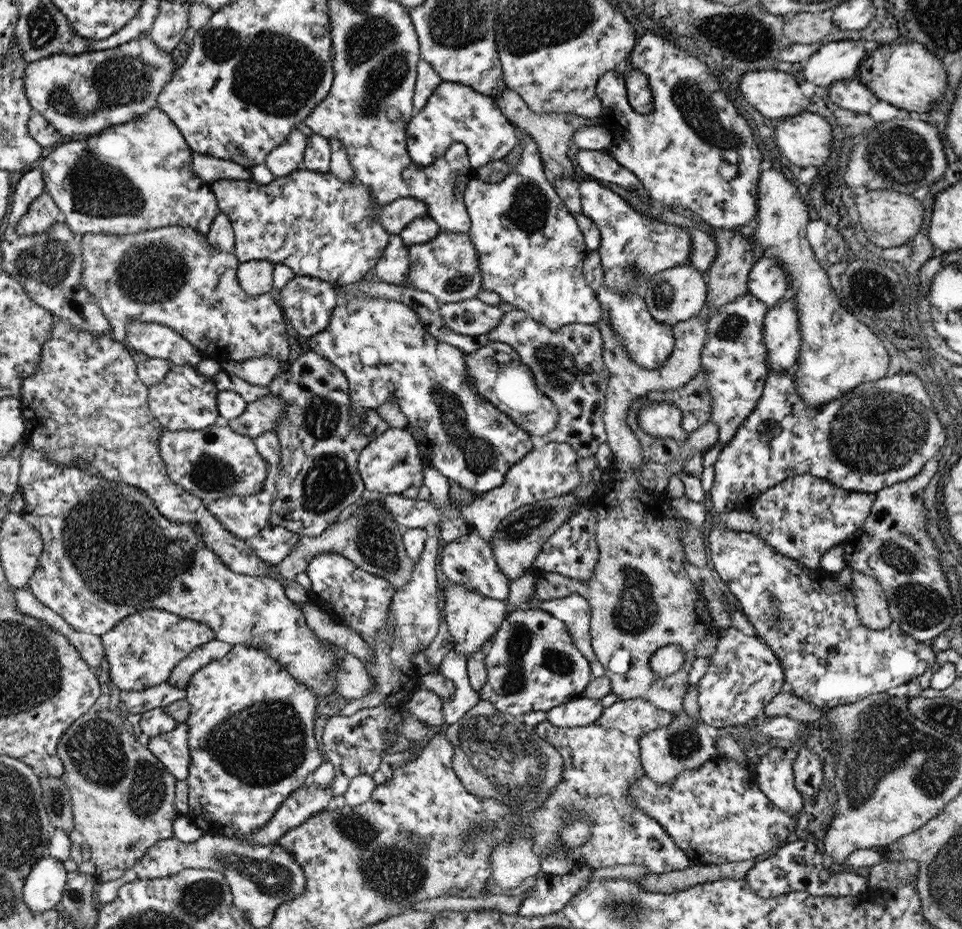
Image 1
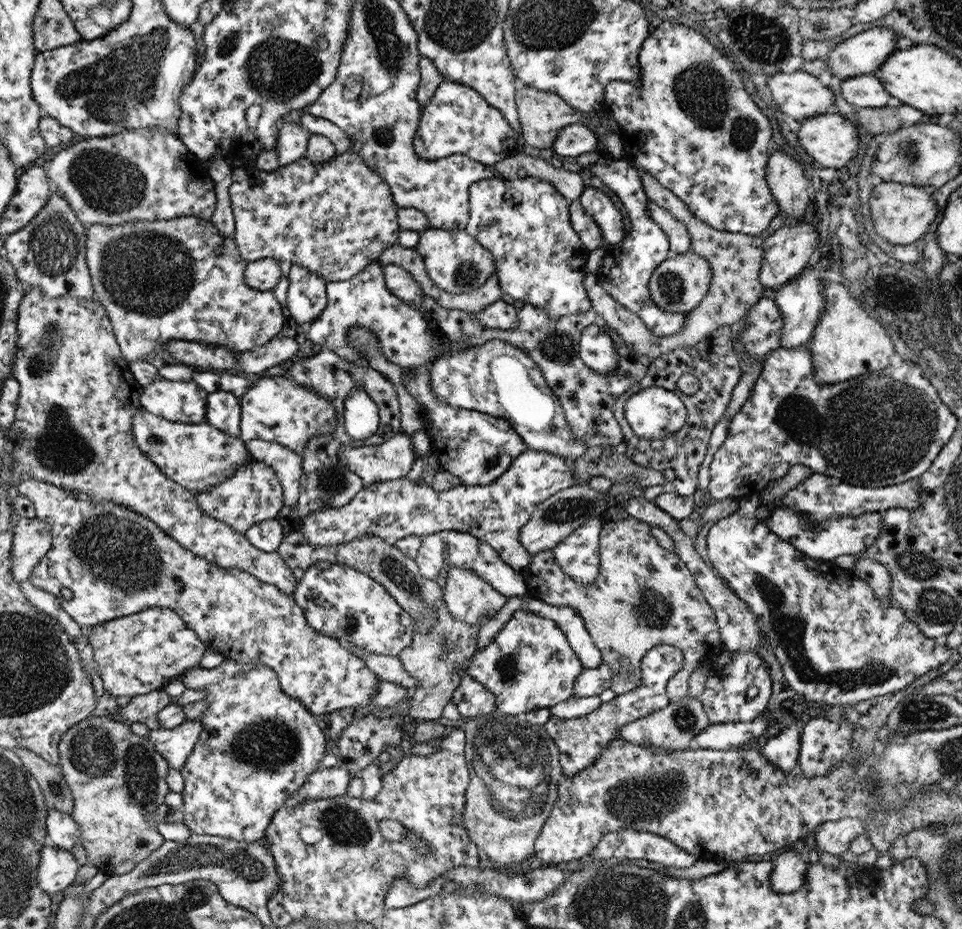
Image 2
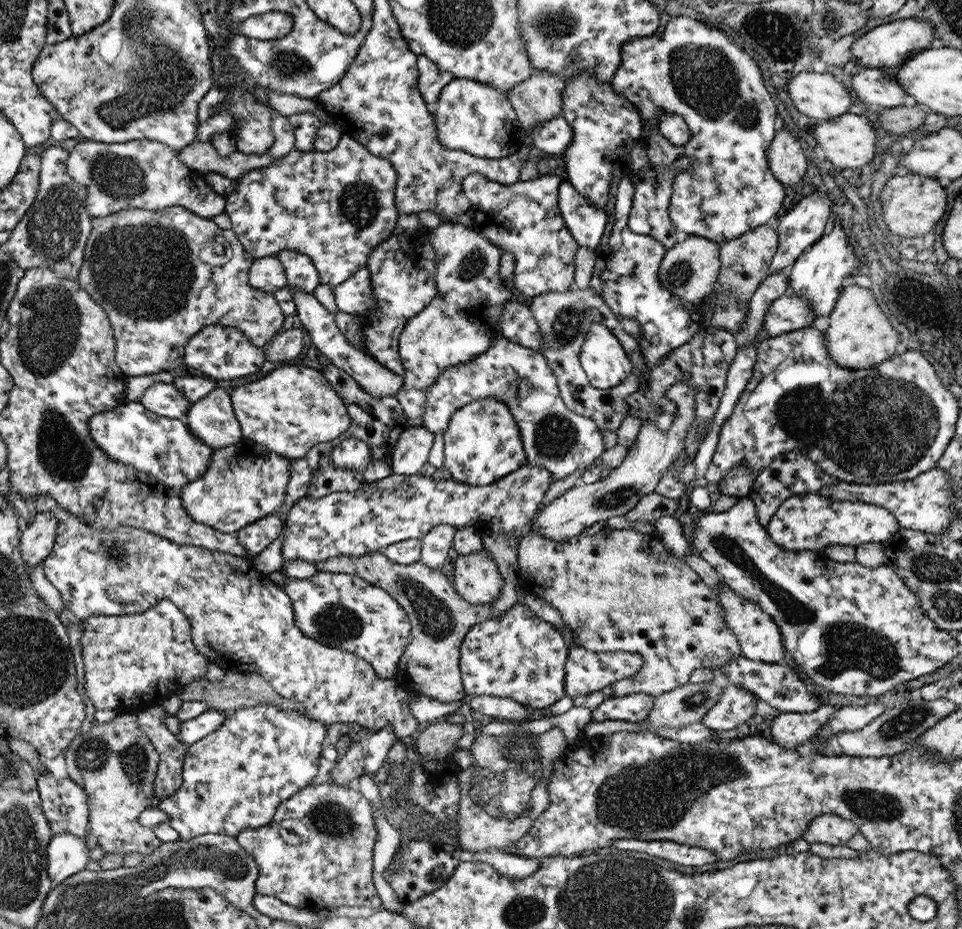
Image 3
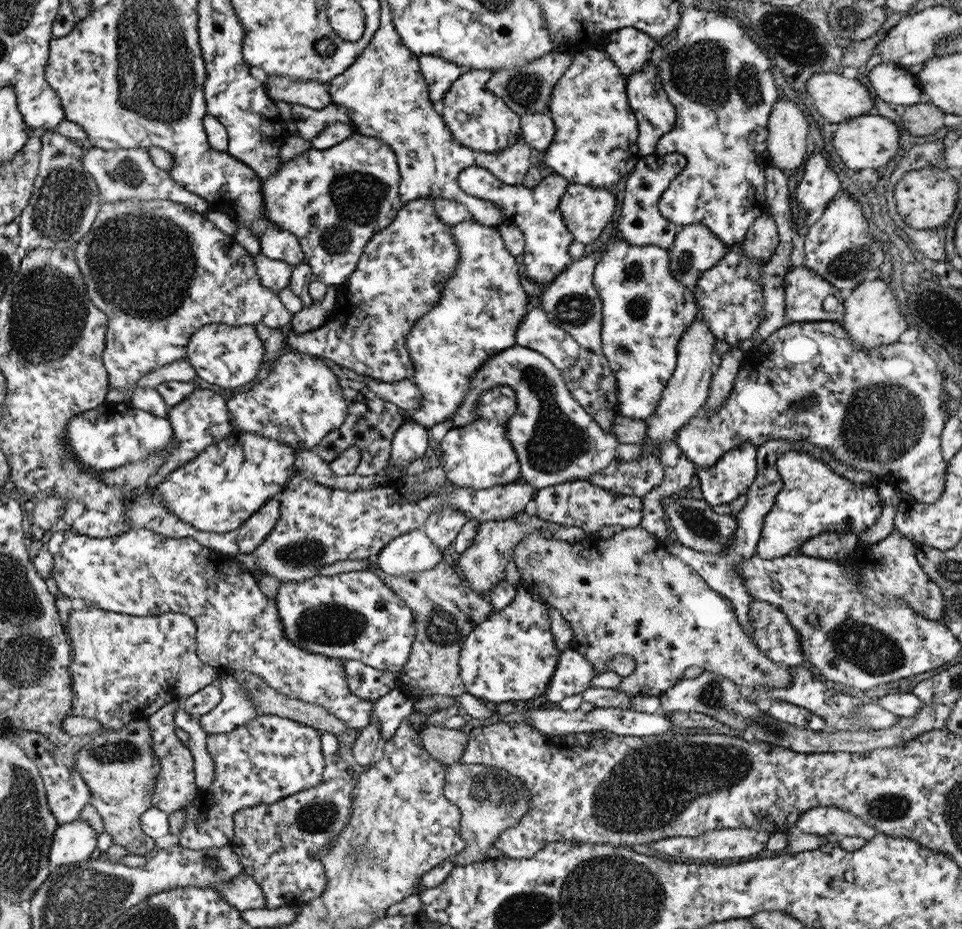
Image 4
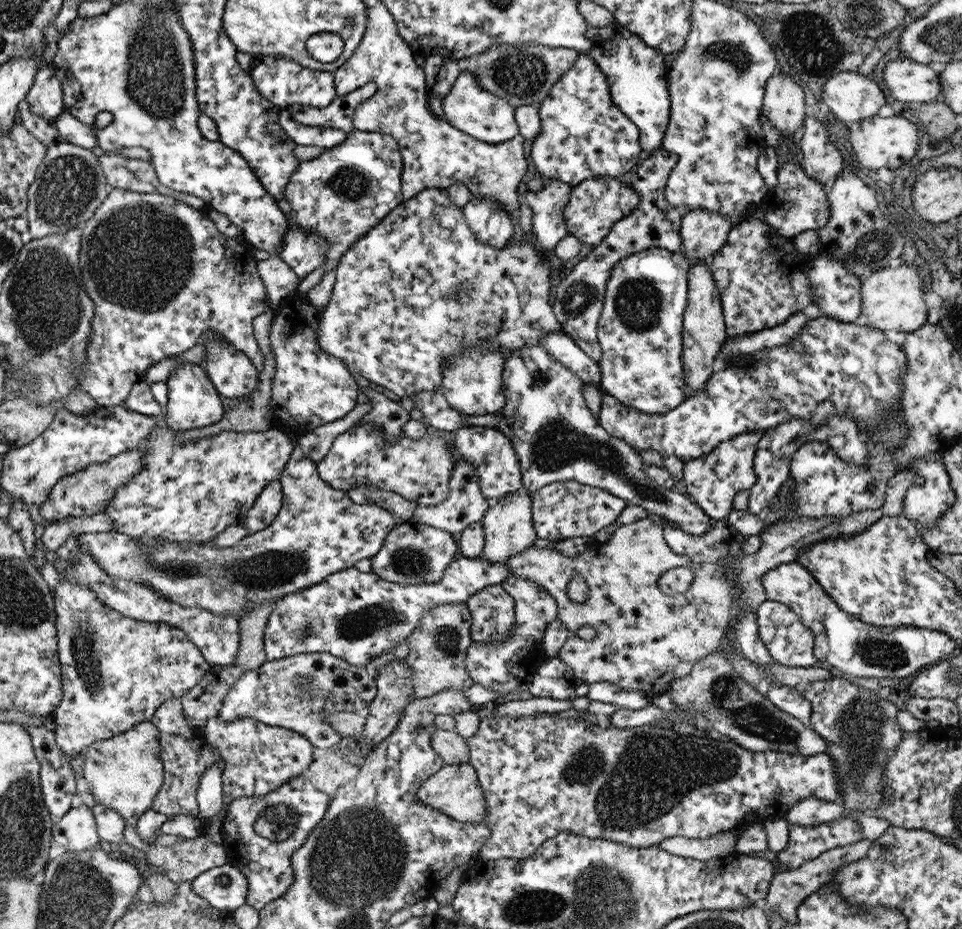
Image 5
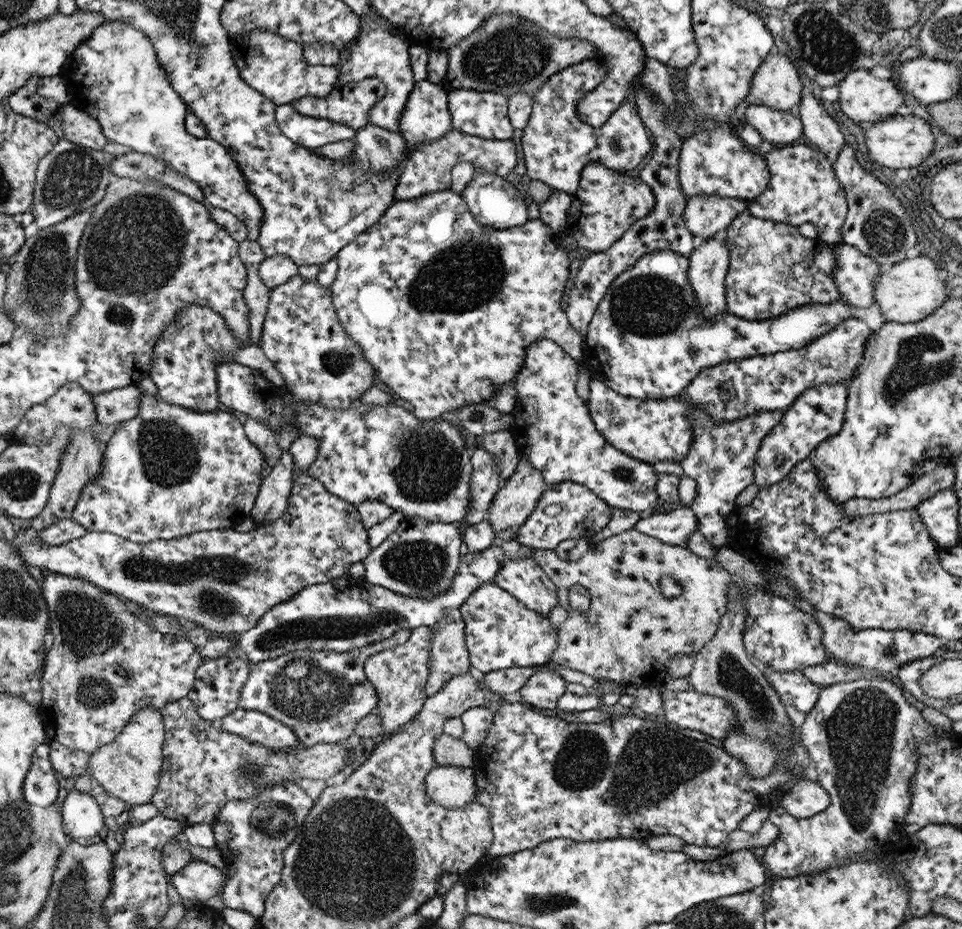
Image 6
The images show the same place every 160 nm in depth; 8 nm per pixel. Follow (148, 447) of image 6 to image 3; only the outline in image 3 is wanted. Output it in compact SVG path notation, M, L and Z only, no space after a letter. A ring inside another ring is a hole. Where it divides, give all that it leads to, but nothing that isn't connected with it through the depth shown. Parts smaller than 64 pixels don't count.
M242 439L235 445L215 450L210 466L198 480L180 488L183 506L196 522L228 534L238 534L253 522L278 512L287 497L291 460L266 446Z

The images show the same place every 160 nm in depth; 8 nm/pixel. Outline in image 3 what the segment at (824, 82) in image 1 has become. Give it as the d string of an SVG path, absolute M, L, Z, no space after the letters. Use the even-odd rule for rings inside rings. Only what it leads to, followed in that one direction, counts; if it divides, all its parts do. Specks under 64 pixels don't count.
M926 18L897 19L876 26L866 34L860 34L852 43L852 61L867 68L892 71L892 69L902 66L917 52L930 48L932 42L934 42L934 26L930 22L926 22Z

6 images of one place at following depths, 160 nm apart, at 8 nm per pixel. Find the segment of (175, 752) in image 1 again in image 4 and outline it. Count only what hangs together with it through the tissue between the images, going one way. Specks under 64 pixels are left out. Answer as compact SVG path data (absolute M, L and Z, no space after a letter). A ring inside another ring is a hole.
M219 671L218 677L222 687L222 701L210 713L198 718L208 734L232 732L262 713L252 704L246 689L233 674Z

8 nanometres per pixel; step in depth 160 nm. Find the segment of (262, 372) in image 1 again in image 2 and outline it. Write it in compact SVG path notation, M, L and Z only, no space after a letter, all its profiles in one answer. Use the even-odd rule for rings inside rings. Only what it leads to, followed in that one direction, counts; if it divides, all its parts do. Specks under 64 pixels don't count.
M293 336L275 338L266 345L239 353L239 366L234 370L258 374L277 364L283 365L286 360L295 359L299 352L298 342Z

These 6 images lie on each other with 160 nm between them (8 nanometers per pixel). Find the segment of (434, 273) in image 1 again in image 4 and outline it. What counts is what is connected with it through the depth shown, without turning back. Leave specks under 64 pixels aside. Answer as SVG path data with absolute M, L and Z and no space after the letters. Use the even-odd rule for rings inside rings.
M466 219L452 228L452 235L459 246L459 265L445 285L439 304L416 323L407 337L407 347L415 363L411 380L423 394L423 404L411 413L410 423L426 429L450 419L468 396L471 376L492 357L515 345L516 331L528 311L528 297L520 285L520 266L516 256L507 249L498 227Z

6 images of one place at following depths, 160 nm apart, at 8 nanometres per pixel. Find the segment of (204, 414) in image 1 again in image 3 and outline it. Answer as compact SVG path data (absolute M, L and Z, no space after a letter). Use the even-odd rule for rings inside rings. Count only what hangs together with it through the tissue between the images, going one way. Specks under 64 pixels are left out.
M147 381L142 403L165 418L184 420L190 412L192 402L172 382Z

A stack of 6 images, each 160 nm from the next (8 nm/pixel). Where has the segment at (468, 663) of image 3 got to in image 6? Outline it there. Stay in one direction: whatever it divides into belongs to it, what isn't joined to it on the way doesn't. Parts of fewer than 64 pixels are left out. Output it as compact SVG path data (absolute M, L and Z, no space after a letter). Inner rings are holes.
M533 558L508 560L493 582L545 617L559 604L558 587Z

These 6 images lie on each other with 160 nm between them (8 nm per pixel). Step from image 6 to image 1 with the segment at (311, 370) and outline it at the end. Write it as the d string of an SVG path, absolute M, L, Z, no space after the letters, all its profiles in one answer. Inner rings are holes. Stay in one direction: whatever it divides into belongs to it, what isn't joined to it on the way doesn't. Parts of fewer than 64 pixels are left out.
M266 395L247 403L242 416L228 422L228 426L237 434L247 435L250 439L256 440L270 431L276 433L276 426L286 413L287 406L283 399Z

